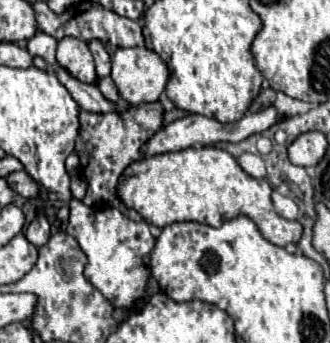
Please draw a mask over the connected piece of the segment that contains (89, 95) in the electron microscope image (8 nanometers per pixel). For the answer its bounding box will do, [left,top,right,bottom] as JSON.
[34,56,124,112]

